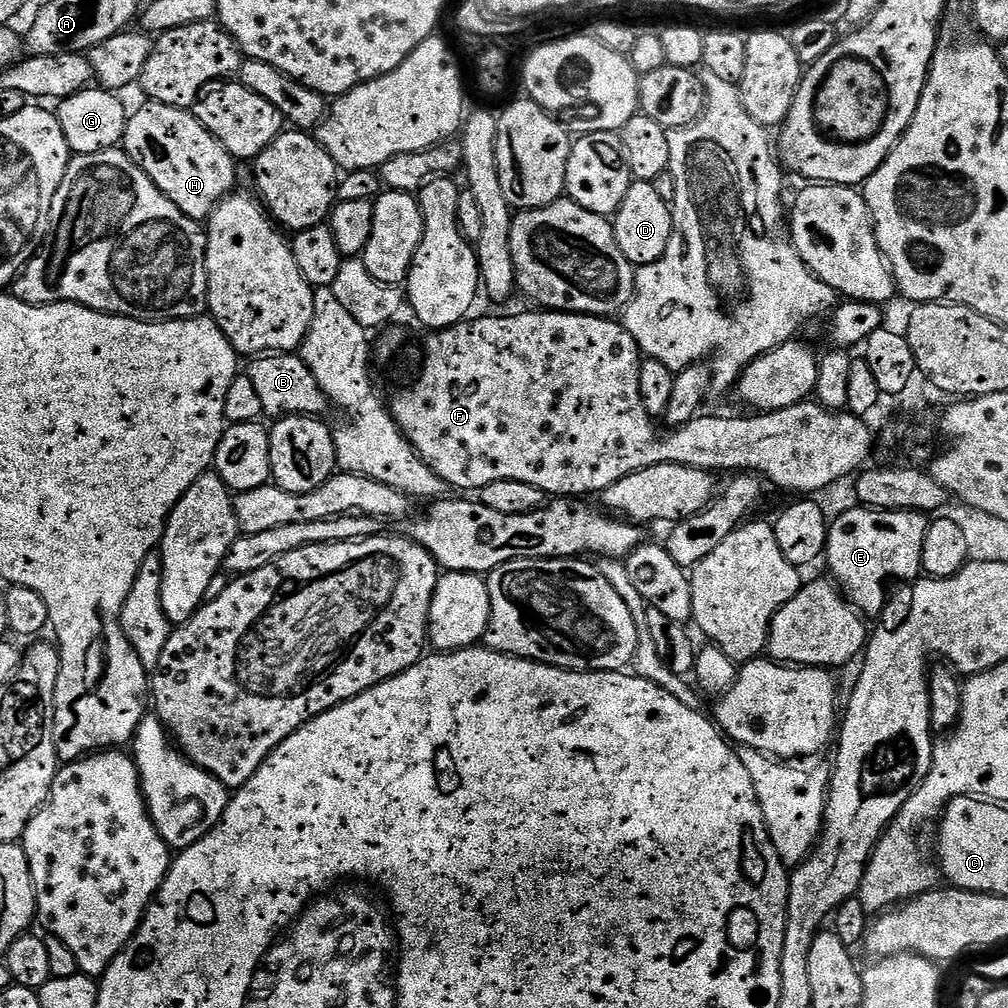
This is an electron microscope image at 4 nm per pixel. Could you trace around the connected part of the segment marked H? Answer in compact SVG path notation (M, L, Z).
M144 102L128 117L122 148L191 220L207 221L216 205L235 189L237 161L187 108Z

